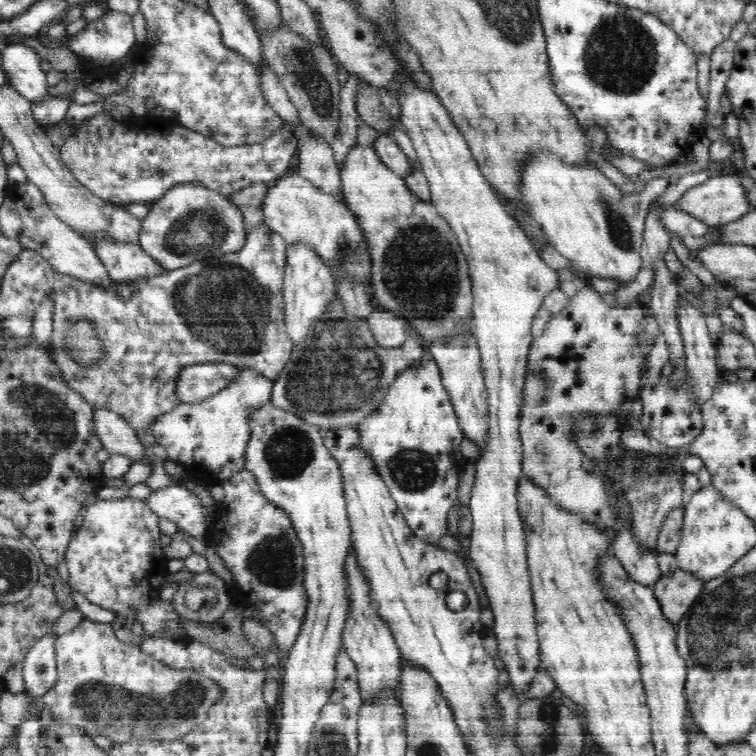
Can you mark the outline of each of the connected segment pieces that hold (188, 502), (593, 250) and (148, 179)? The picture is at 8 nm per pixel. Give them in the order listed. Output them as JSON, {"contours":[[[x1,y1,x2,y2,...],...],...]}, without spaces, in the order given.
{"contours":[[[184,484,152,491,145,501,158,519,167,518,190,536,198,540,207,539,211,523,206,520,200,499,189,492]],[[539,150,528,155,521,166,519,193,533,222,570,260,572,268,584,275,614,277,626,286,641,268,641,244,650,204,664,194,671,182,653,178,643,191,623,193,594,164,568,165,552,151]],[[106,111,84,120,66,137,61,150,62,162,84,188,94,196,114,205,153,203,167,190,183,182,200,183,210,190,230,195,261,182,272,183,286,176,292,158,299,150,290,128,280,129,262,143,222,146,210,137,180,126,174,132,158,128,152,132,136,130,125,120,117,121]]]}

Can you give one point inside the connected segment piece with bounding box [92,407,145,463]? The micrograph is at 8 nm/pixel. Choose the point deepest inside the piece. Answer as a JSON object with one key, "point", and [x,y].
{"point":[117,437]}

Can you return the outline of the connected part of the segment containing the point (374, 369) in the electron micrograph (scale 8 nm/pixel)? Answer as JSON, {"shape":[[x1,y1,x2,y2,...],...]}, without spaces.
{"shape":[[336,296,328,306,328,318,316,322,314,334,304,344,293,344,290,362,280,372,280,378,272,382,270,401,273,406,297,415,301,420,318,426,321,430,340,428,342,426,358,426,364,418,380,406,383,396,394,379,408,368,412,368,415,360,421,360,428,350,424,348,418,336,406,338,400,348,380,348,376,345,366,320,355,322,349,320,344,312,341,298]]}

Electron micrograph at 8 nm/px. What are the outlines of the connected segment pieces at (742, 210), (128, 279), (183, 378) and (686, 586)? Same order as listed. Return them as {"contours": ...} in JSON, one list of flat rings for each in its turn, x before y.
{"contours":[[[738,172,735,174,728,173,709,177,704,183,689,188,680,199,676,202,676,208,694,219,707,224,708,226,722,226,728,222,742,219,750,210,751,204,740,182,742,175]],[[103,238,94,239,92,247,104,263,110,278,115,282,140,284,146,278,154,278,164,272,162,265,154,260,139,244,122,244]],[[206,362,181,368,175,391,179,402,184,405,202,402,208,396,226,388,237,377,238,366,225,362]],[[680,568,674,569,670,574,663,574,652,585,656,599,662,607,662,615,676,626,702,594,704,582,704,579]]]}

